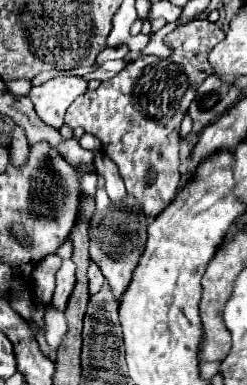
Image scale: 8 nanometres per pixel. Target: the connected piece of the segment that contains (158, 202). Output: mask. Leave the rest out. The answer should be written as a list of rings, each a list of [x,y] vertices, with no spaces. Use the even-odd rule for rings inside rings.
[[[193,20],[189,24],[183,24],[179,28],[175,28],[171,34],[165,36],[165,44],[173,50],[173,54],[169,58],[159,58],[159,56],[141,56],[135,62],[129,62],[115,78],[101,82],[101,86],[97,90],[87,90],[85,94],[81,94],[77,98],[77,102],[73,102],[67,112],[65,112],[65,124],[69,128],[83,128],[87,134],[93,134],[95,138],[101,140],[103,152],[117,164],[119,174],[125,182],[127,194],[135,196],[141,206],[143,212],[149,218],[155,218],[157,214],[161,214],[161,210],[165,210],[163,206],[167,202],[171,202],[177,194],[179,188],[179,124],[183,120],[183,116],[187,114],[189,104],[195,98],[195,90],[197,86],[201,86],[201,82],[213,74],[213,68],[207,60],[211,48],[221,42],[225,36],[225,32],[209,22],[209,20]],[[153,168],[157,172],[157,180],[151,186],[145,186],[145,172]]]

